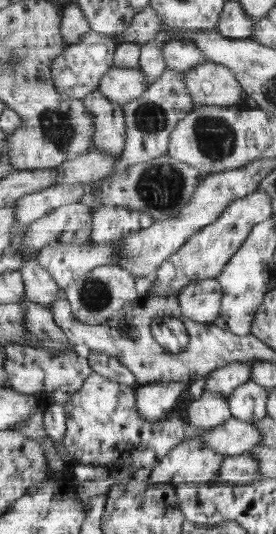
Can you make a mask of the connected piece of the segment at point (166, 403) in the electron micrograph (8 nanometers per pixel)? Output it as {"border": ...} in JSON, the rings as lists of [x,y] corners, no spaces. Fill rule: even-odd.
{"border":[[[175,381],[137,386],[136,403],[140,416],[151,422],[163,420],[175,409],[189,385]]]}

